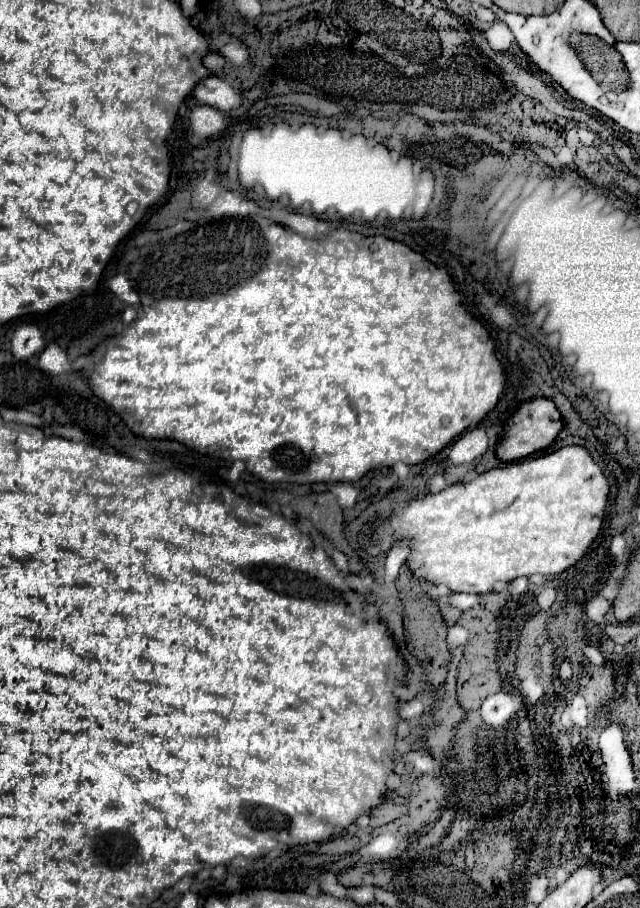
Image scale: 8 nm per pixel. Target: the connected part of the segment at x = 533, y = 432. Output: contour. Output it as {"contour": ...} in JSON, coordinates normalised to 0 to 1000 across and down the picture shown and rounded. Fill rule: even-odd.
{"contour":[[[852,438],[830,441],[802,456],[802,460],[795,463],[795,471],[786,474],[786,485],[777,491],[777,504],[798,509],[798,507],[820,504],[839,496],[848,496],[867,487],[867,482],[880,471],[883,471],[883,463],[861,441],[852,441]]]}

